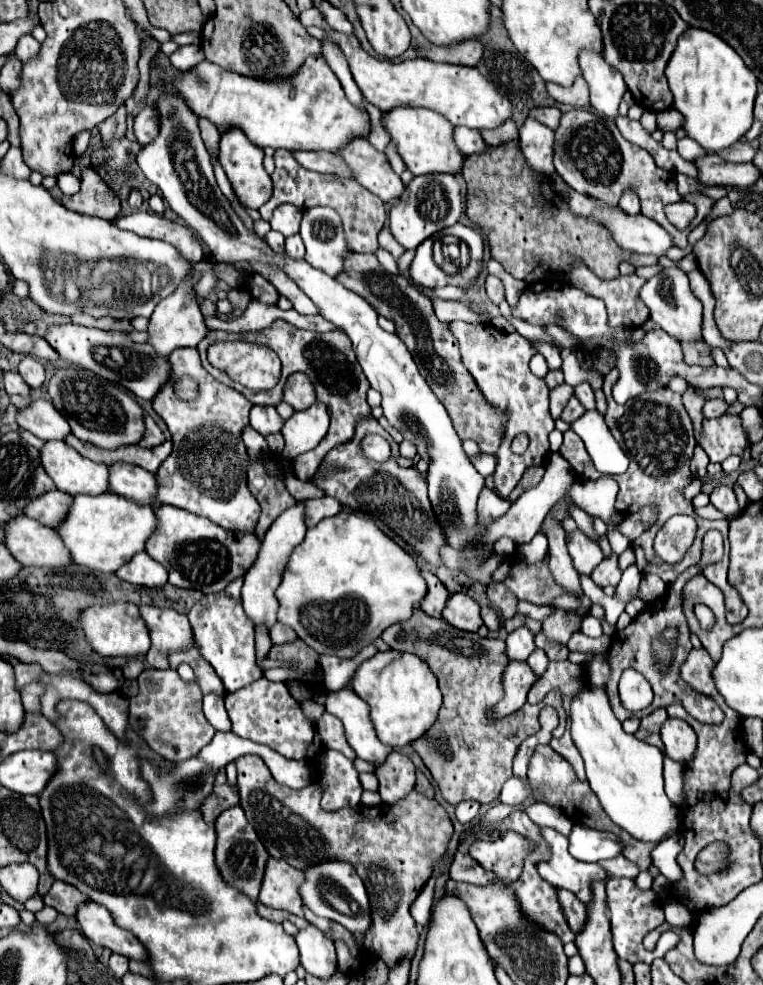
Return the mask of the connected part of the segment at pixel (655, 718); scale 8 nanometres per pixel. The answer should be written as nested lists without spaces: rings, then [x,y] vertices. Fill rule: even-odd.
[[[657,709],[657,711],[651,713],[649,717],[641,719],[641,725],[639,725],[639,731],[635,733],[635,737],[641,739],[641,741],[645,741],[645,743],[649,743],[649,745],[655,745],[655,747],[663,749],[663,741],[661,741],[661,737],[659,737],[659,729],[661,729],[661,725],[663,725],[667,719],[669,719],[667,711],[665,711],[665,709]]]

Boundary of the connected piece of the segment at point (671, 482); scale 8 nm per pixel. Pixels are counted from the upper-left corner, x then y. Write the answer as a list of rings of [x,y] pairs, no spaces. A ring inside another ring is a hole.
[[[611,369],[605,375],[605,383],[603,383],[603,391],[607,395],[607,425],[613,433],[613,437],[619,441],[621,449],[625,451],[625,455],[629,457],[629,469],[623,475],[615,475],[615,481],[619,483],[619,495],[617,495],[617,503],[615,509],[619,513],[635,513],[639,509],[643,509],[645,505],[651,505],[657,509],[657,519],[653,521],[653,525],[642,533],[632,546],[636,556],[636,564],[639,570],[644,571],[647,566],[647,573],[655,573],[659,577],[663,577],[665,583],[675,581],[675,577],[679,573],[683,573],[687,567],[697,565],[701,559],[701,539],[709,529],[717,529],[723,535],[725,551],[720,562],[707,565],[703,571],[703,575],[707,580],[720,589],[723,585],[727,585],[727,574],[729,567],[729,550],[730,543],[728,540],[729,523],[726,519],[716,520],[711,523],[710,520],[699,517],[693,507],[691,501],[685,499],[683,489],[693,481],[693,473],[689,471],[689,459],[693,457],[693,449],[695,449],[695,435],[693,435],[693,423],[691,417],[687,415],[683,403],[681,403],[681,395],[671,393],[669,389],[659,389],[655,393],[643,393],[643,397],[639,399],[631,399],[625,405],[615,403],[613,395],[611,395],[611,387],[617,381],[619,371]],[[675,513],[683,513],[683,515],[691,515],[697,523],[697,535],[693,545],[689,547],[685,559],[681,559],[679,563],[665,563],[655,555],[653,543],[659,529],[663,527],[663,523],[673,517]]]

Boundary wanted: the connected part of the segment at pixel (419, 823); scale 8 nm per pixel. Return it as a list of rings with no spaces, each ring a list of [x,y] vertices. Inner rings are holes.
[[[243,755],[235,761],[235,765],[237,765],[237,785],[239,785],[239,795],[241,795],[241,809],[245,811],[247,821],[257,831],[257,835],[263,841],[269,855],[275,859],[283,859],[291,867],[301,869],[301,871],[305,871],[309,865],[319,865],[319,863],[333,861],[333,859],[351,863],[355,867],[357,875],[363,879],[367,893],[369,893],[369,901],[371,901],[373,925],[363,939],[363,941],[367,941],[365,947],[373,955],[383,959],[389,969],[399,965],[399,961],[413,957],[413,953],[417,949],[419,933],[415,929],[415,921],[409,913],[409,907],[415,901],[415,897],[421,893],[423,885],[433,877],[435,865],[445,855],[447,843],[453,835],[453,825],[451,825],[451,819],[445,813],[445,809],[435,799],[427,799],[425,795],[411,791],[407,797],[403,797],[403,801],[397,801],[393,805],[385,805],[385,803],[381,803],[377,807],[357,805],[357,807],[339,809],[335,813],[327,813],[319,807],[319,799],[321,799],[321,791],[323,791],[323,787],[319,783],[311,783],[309,787],[299,789],[299,791],[287,789],[273,779],[271,771],[257,755]]]

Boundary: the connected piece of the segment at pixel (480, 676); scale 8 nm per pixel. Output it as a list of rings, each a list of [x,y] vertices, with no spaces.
[[[415,609],[411,619],[385,629],[381,639],[395,651],[421,657],[439,681],[443,705],[439,709],[437,721],[423,737],[411,741],[411,747],[431,771],[431,777],[435,779],[447,803],[459,805],[467,799],[475,799],[479,803],[495,801],[503,783],[513,775],[511,763],[519,751],[519,745],[541,729],[539,713],[543,707],[557,709],[559,725],[553,735],[563,735],[565,711],[561,707],[559,693],[549,693],[537,705],[525,703],[521,711],[501,721],[489,719],[487,709],[503,699],[503,671],[509,665],[503,639],[483,639],[477,633],[459,631],[445,619],[429,617],[421,609]]]

